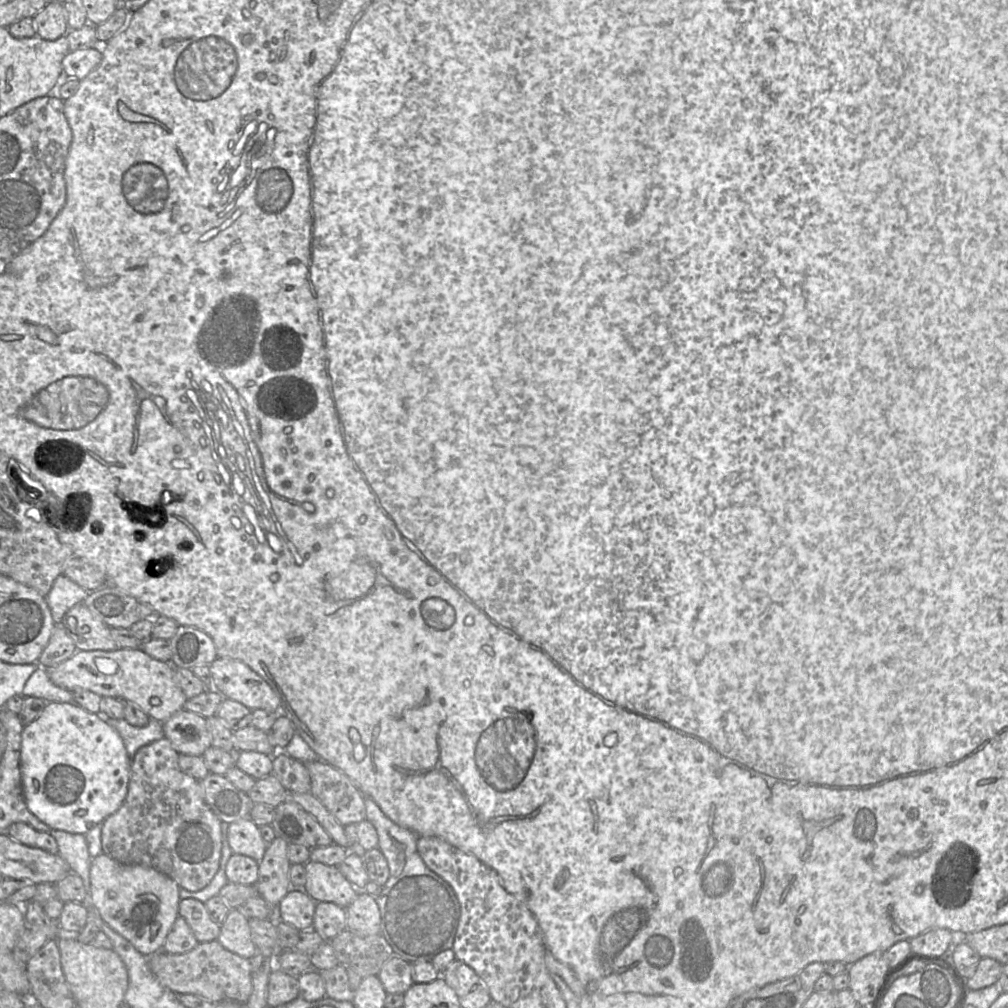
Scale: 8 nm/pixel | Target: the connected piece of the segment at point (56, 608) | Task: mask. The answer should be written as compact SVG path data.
M58 576L48 595L45 597L54 622L60 623L68 610L84 601L89 591L68 577Z

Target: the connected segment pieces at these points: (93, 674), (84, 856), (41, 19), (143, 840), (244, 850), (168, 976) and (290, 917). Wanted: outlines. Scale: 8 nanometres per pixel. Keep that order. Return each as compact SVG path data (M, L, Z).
M142 648L114 651L76 651L67 660L47 669L49 678L57 686L74 691L85 689L101 697L115 697L136 703L150 718L166 721L183 709L187 697L175 682L175 667L170 662L156 660Z
M50 829L56 840L58 854L69 864L71 873L76 873L83 880L87 896L83 903L92 907L90 898L90 866L92 857L89 854L86 837L82 833L71 833L63 830Z
M49 1L34 17L36 35L44 40L53 41L67 34L67 11L62 3Z
M163 737L159 740L151 742L140 747L135 753L130 769L130 779L128 784L128 792L126 798L120 808L108 816L102 822L101 844L102 851L114 860L122 864L139 864L154 868L172 878L181 888L188 891L199 891L207 886L220 866L221 850L222 850L222 821L213 813L205 802L203 790L199 781L192 776L182 772L178 765L179 754L173 747L171 742Z
M250 817L228 824L227 838L233 853L246 855L257 862L262 860L267 849L259 827Z
M217 939L200 942L181 954L158 951L148 957L148 965L156 979L176 994L193 994L213 1003L246 1003L252 992L250 959L227 950Z
M291 888L276 908L275 922L283 921L298 931L312 928L316 902L301 888Z

